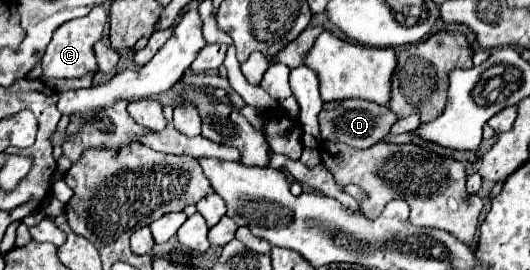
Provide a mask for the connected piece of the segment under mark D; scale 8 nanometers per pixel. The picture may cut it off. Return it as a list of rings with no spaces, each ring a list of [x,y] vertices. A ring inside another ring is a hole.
[[[342,100],[342,102],[330,102],[320,112],[320,134],[322,140],[328,142],[344,142],[352,148],[370,148],[372,144],[380,142],[392,128],[392,124],[398,120],[394,112],[390,112],[386,106],[368,102],[368,100]]]

